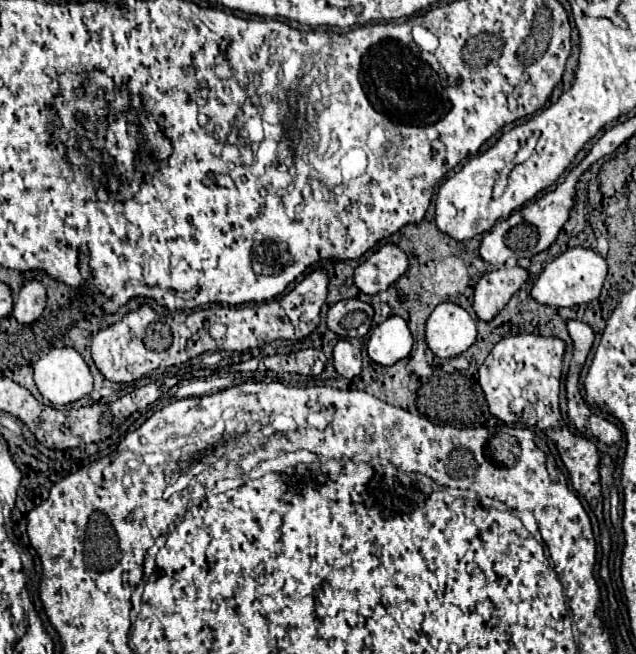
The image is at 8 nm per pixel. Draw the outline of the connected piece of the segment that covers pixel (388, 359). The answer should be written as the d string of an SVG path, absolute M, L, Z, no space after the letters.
M391 316L381 322L369 338L369 358L381 366L393 366L395 362L409 356L413 348L413 336L407 322L399 316Z

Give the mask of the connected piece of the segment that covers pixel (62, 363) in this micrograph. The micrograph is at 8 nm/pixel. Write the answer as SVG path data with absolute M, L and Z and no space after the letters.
M73 348L51 350L33 364L33 370L37 390L53 406L77 402L93 390L93 376Z

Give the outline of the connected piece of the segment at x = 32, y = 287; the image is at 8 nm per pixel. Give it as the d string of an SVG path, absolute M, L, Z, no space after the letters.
M33 280L33 282L27 282L21 292L15 296L15 304L13 304L13 312L11 316L19 322L19 324L31 324L35 322L43 308L45 308L45 302L47 302L47 294L45 294L45 288L41 282Z

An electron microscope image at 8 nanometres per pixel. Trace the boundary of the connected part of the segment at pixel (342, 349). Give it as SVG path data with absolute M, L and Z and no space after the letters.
M339 340L333 348L333 366L345 378L355 378L361 372L361 348L349 340Z

